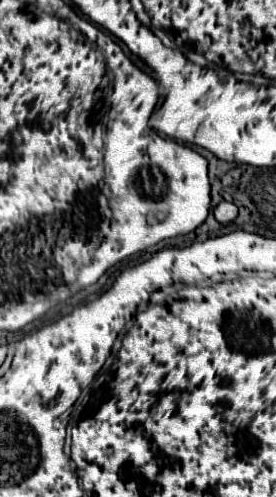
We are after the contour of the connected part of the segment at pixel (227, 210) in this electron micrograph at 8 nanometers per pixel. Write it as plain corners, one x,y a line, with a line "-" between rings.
220,202
216,208
214,208
214,218
220,222
220,224
230,224
232,220
236,220
238,216
238,208
232,204
232,202

